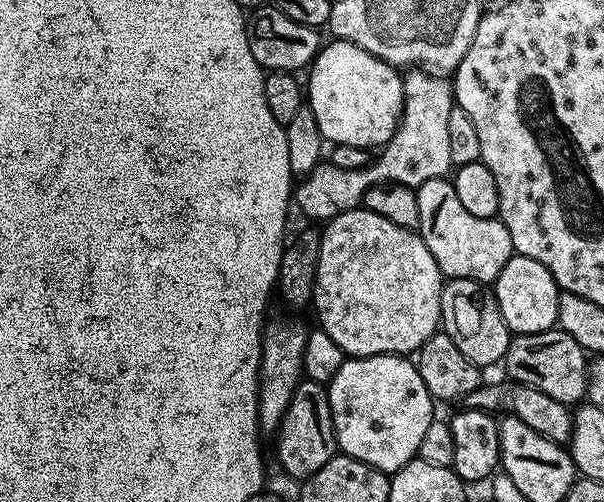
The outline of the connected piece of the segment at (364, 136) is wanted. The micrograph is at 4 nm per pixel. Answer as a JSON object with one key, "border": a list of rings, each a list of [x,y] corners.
{"border":[[[332,39],[321,46],[307,75],[306,105],[314,113],[314,121],[318,121],[318,129],[325,141],[329,144],[337,143],[340,147],[376,147],[375,149],[383,148],[390,141],[390,137],[396,132],[396,126],[400,124],[400,114],[404,108],[404,81],[397,68],[366,53],[366,49],[350,41]]]}

